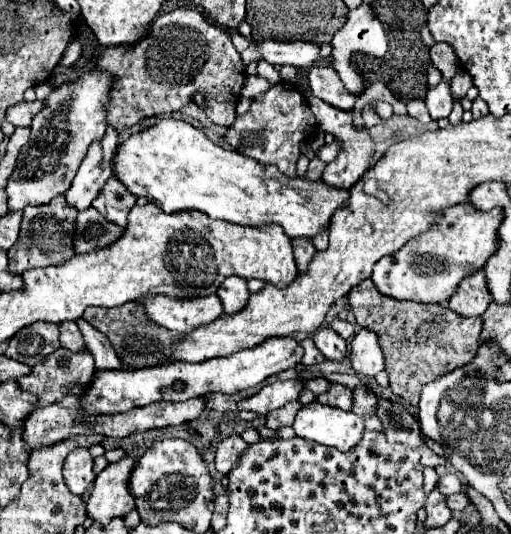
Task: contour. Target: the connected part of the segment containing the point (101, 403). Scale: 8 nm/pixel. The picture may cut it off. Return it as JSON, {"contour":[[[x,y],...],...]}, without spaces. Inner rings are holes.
{"contour":[[[273,336],[253,348],[243,348],[241,352],[235,352],[231,356],[213,358],[197,364],[175,362],[175,364],[149,366],[139,370],[101,370],[101,372],[97,370],[93,374],[91,388],[81,396],[81,404],[89,414],[117,414],[159,400],[183,402],[187,398],[203,396],[209,392],[233,394],[237,390],[257,386],[265,378],[297,366],[301,358],[303,358],[303,346],[295,338]]]}

